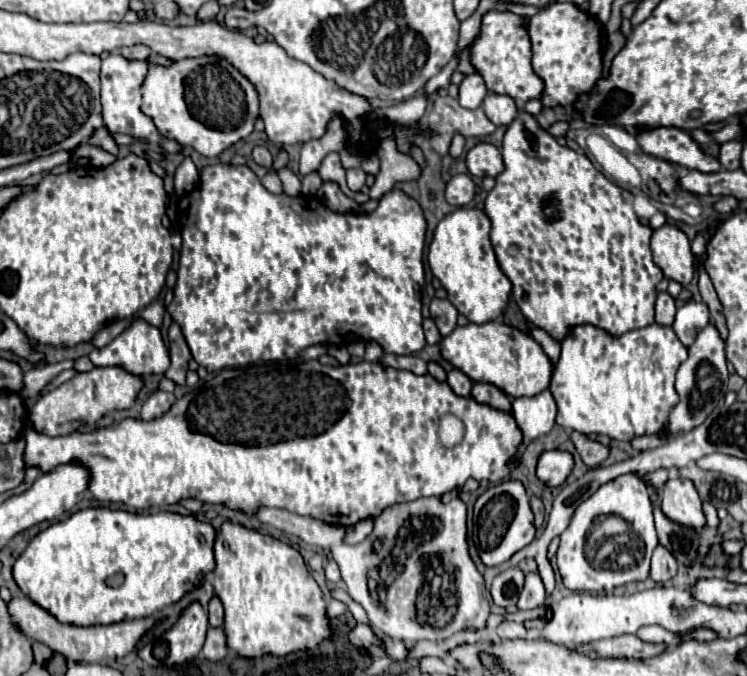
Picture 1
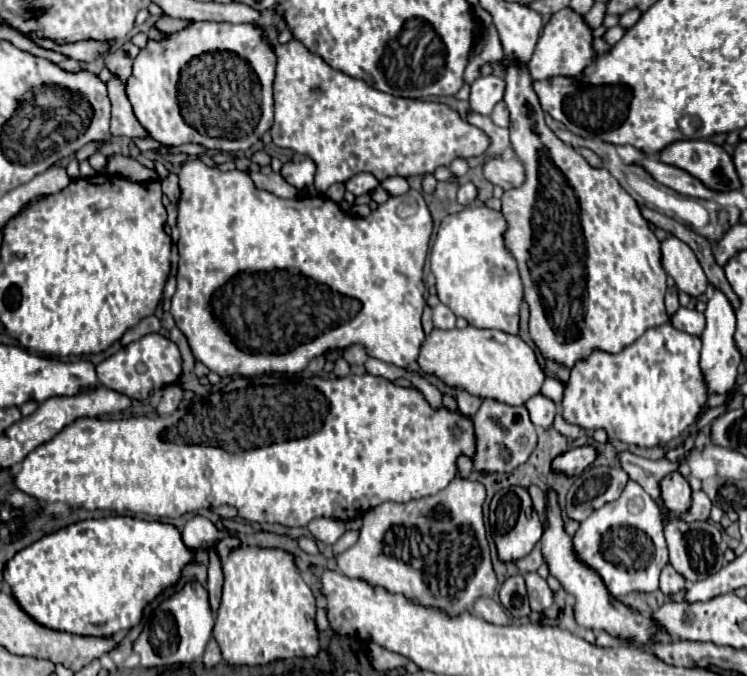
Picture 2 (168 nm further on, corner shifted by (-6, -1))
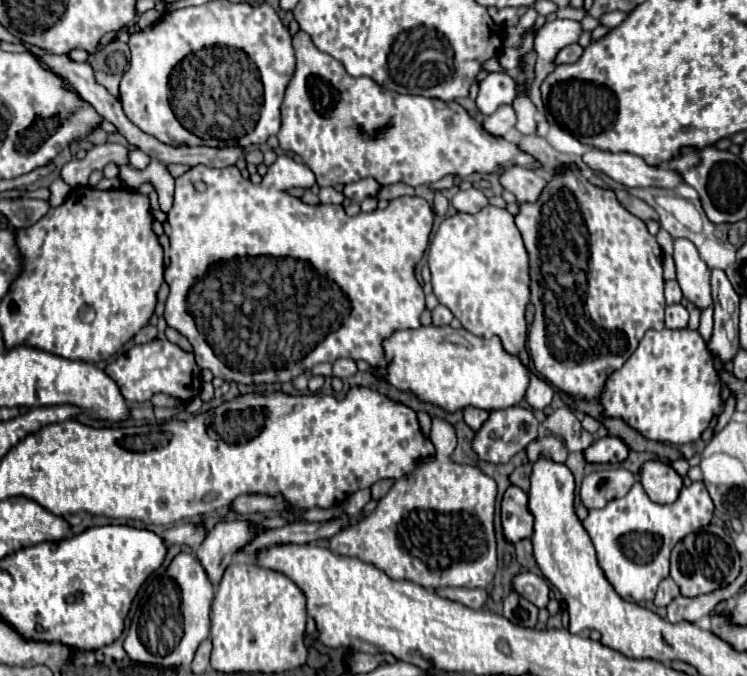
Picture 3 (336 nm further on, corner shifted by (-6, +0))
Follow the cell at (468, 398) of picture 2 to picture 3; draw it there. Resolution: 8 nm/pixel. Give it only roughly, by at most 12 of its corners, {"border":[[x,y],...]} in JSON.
{"border":[[465,408],[465,422],[473,432],[489,418],[487,410]]}

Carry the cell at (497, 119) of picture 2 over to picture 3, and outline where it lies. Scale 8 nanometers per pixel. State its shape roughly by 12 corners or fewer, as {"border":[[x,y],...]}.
{"border":[[501,106],[483,118],[483,128],[493,136],[505,136],[513,126],[513,106]]}

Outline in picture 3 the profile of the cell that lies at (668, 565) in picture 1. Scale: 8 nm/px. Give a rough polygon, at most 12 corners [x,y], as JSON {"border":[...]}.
{"border":[[671,578],[659,584],[653,598],[655,606],[667,606],[679,596]]}

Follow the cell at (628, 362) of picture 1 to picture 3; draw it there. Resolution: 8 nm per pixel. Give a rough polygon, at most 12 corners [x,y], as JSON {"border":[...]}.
{"border":[[649,330],[605,416],[675,446],[725,408],[699,332]]}

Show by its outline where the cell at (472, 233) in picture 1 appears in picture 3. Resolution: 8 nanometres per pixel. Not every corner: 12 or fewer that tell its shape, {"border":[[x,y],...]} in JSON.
{"border":[[513,214],[445,218],[433,294],[509,354],[527,342],[529,258]]}

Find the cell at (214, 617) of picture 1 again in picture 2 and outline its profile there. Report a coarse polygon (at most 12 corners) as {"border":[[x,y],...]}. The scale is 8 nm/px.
{"border":[[215,551],[209,553],[209,601],[217,613],[221,601],[223,573]]}

